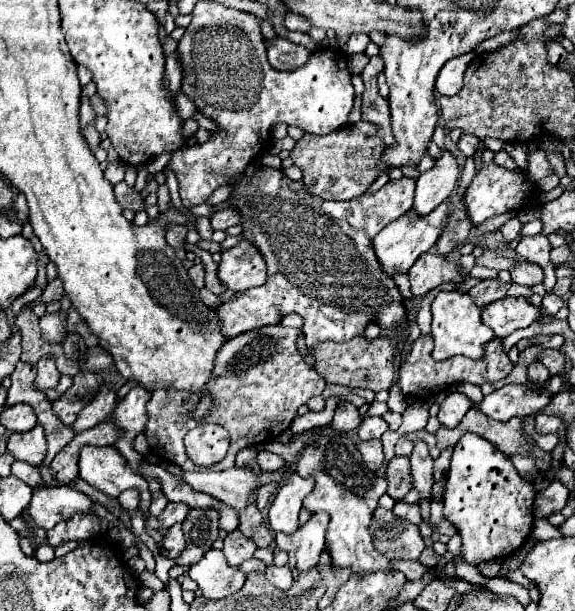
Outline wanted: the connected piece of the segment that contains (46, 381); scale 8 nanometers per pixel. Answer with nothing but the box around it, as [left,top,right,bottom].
[35,357,61,391]

